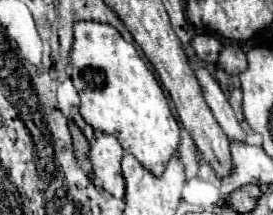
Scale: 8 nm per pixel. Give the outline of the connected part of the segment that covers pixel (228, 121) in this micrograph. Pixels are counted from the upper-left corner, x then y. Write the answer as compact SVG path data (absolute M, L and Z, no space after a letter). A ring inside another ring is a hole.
M197 68L195 70L195 76L199 80L199 86L203 90L203 96L205 96L205 102L209 104L215 120L219 122L219 126L223 128L223 132L227 134L229 140L233 142L247 142L247 134L241 130L235 114L233 114L233 108L227 100L227 96L223 94L221 86L217 84L217 80L205 70L205 68Z

